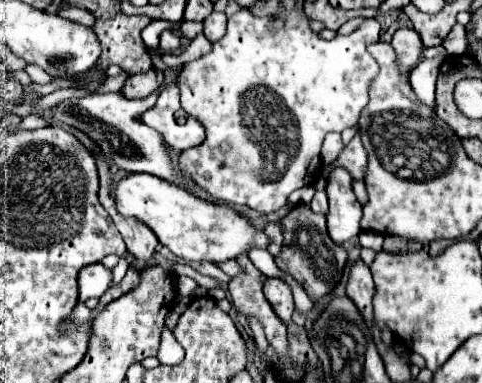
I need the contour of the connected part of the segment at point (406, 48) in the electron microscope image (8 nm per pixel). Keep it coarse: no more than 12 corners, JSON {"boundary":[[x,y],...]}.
{"boundary":[[409,27],[397,29],[391,45],[401,69],[419,63],[421,35]]}

